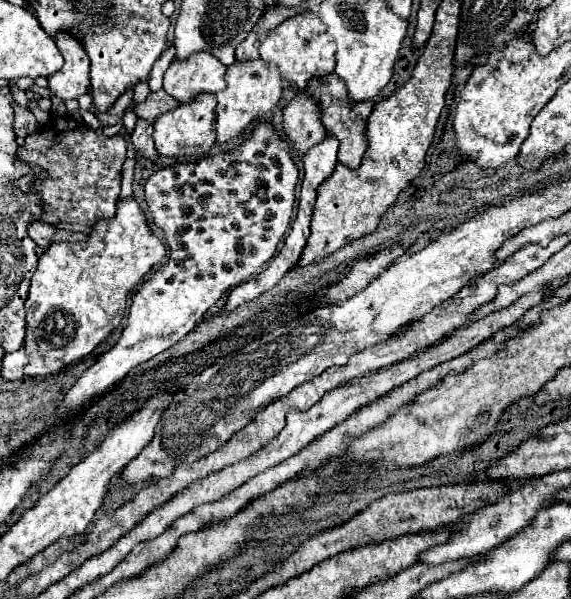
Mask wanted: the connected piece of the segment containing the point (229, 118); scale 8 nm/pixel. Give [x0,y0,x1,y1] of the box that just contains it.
[217,60,283,144]

